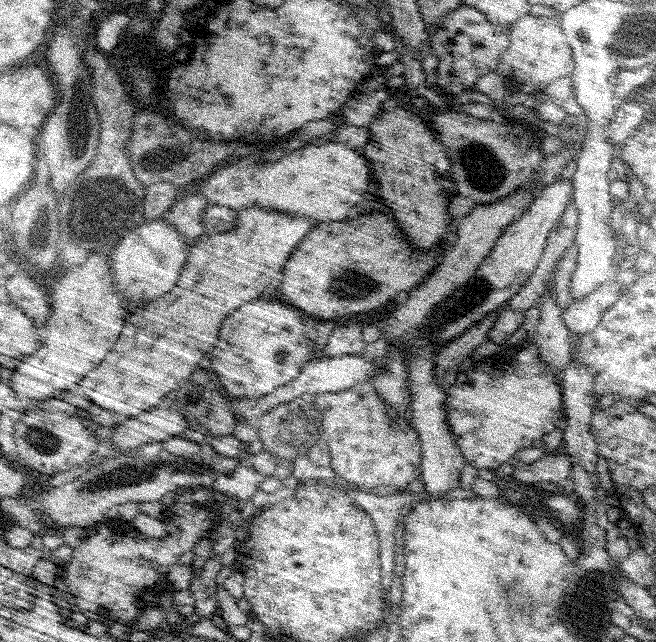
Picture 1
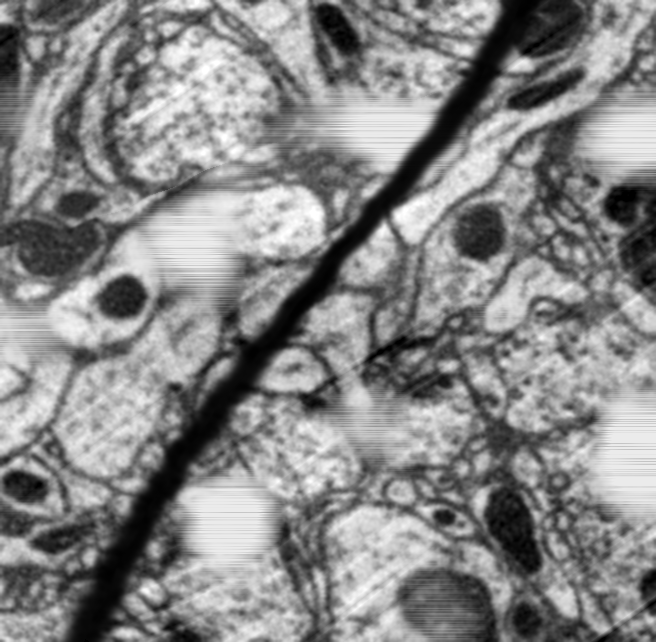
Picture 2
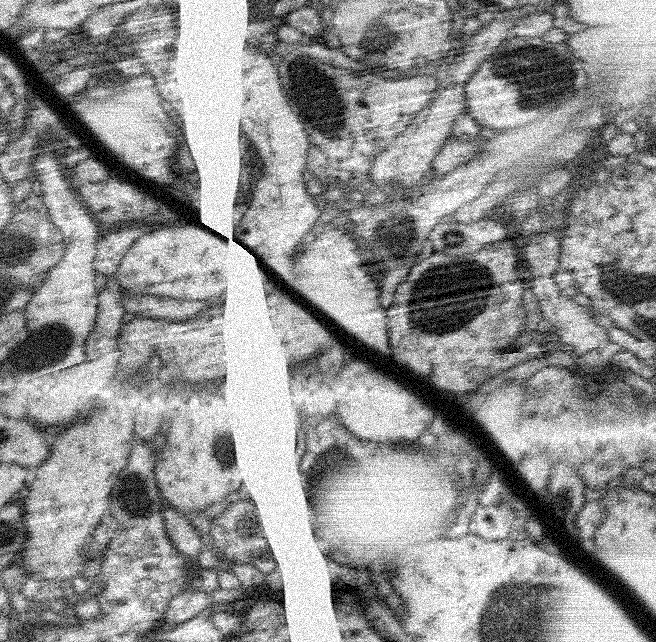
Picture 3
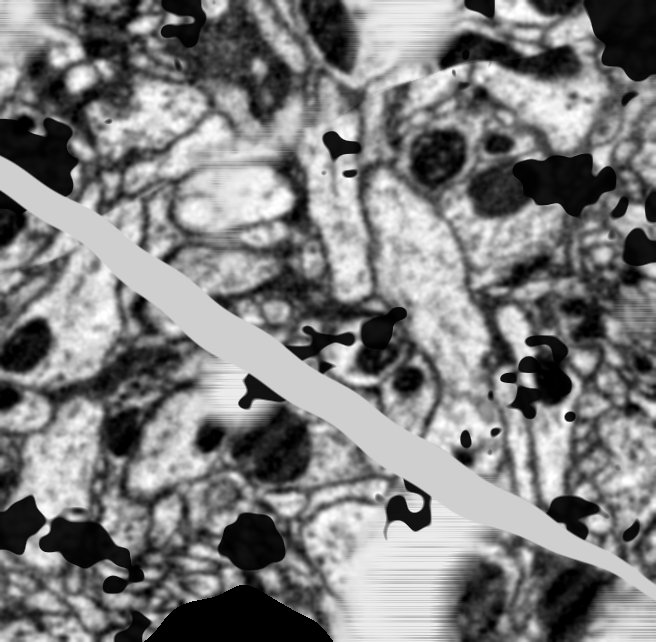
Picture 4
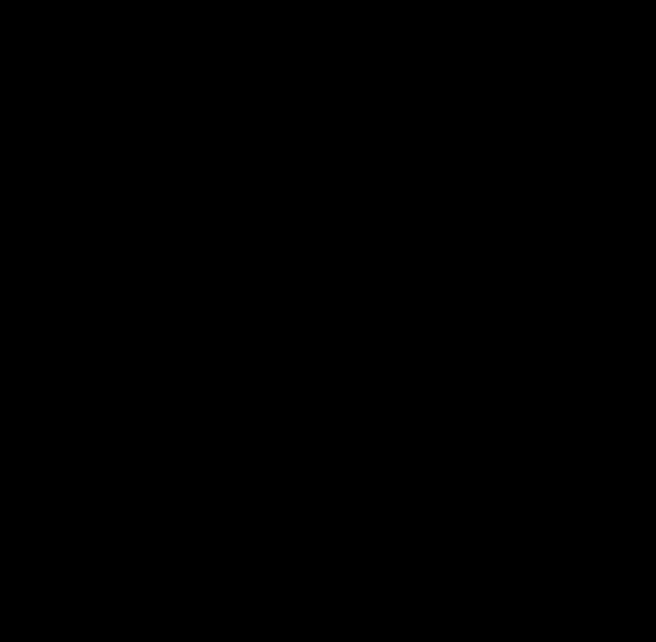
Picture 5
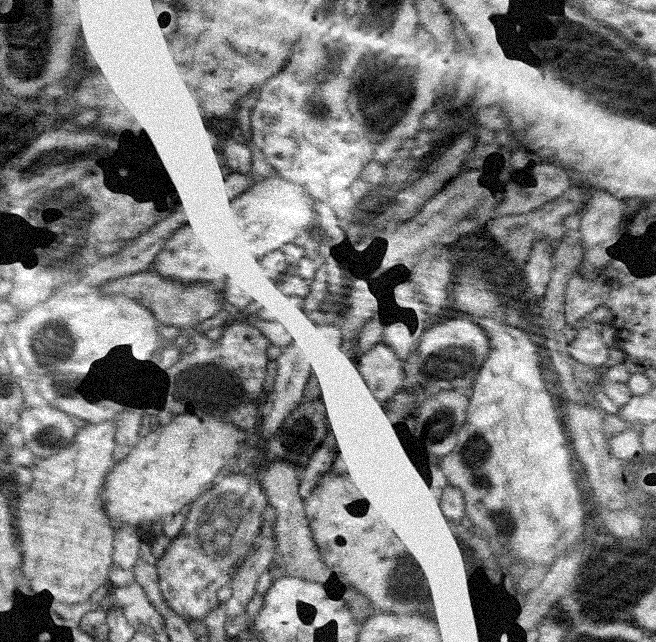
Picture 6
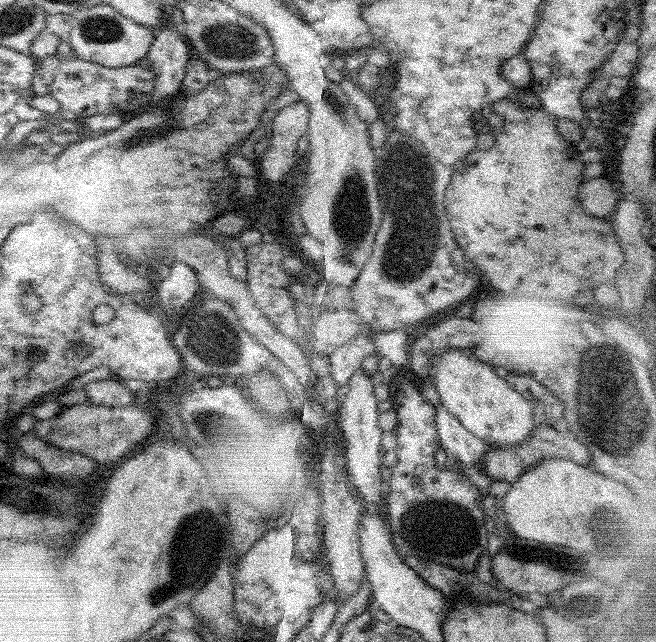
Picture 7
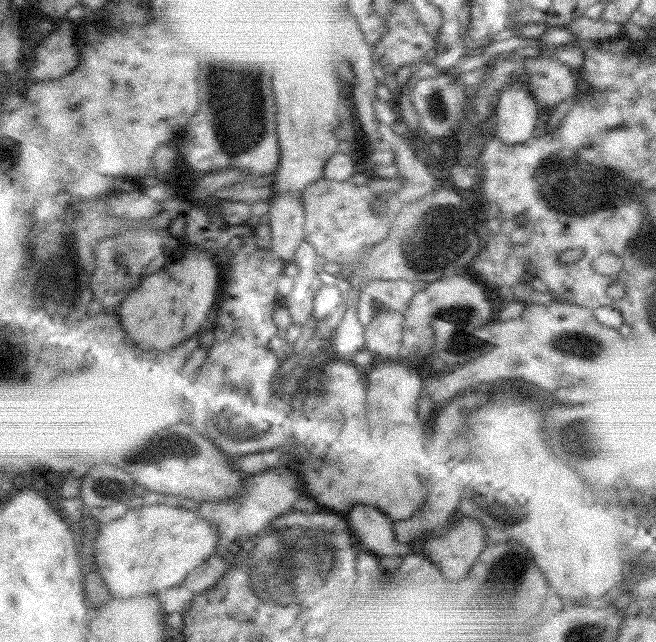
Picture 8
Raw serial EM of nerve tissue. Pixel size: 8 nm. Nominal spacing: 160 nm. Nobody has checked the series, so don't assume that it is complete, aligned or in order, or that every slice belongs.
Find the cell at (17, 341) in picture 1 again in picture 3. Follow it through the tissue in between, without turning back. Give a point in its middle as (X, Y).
(0, 442)

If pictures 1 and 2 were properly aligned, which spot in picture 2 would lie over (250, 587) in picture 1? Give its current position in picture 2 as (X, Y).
(171, 592)

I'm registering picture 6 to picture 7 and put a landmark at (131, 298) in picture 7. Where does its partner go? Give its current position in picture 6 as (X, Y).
(585, 244)

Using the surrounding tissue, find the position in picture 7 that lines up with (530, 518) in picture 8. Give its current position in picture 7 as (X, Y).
(153, 592)

